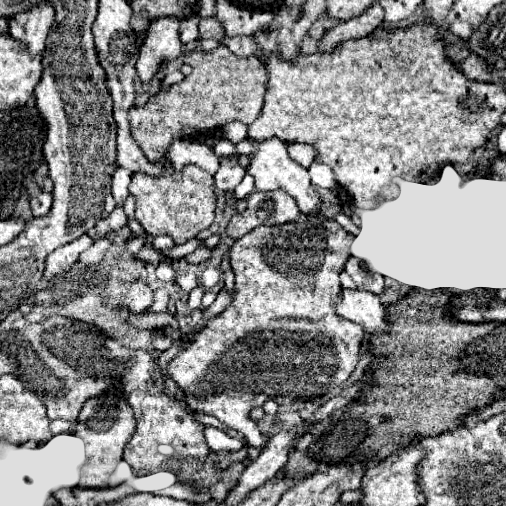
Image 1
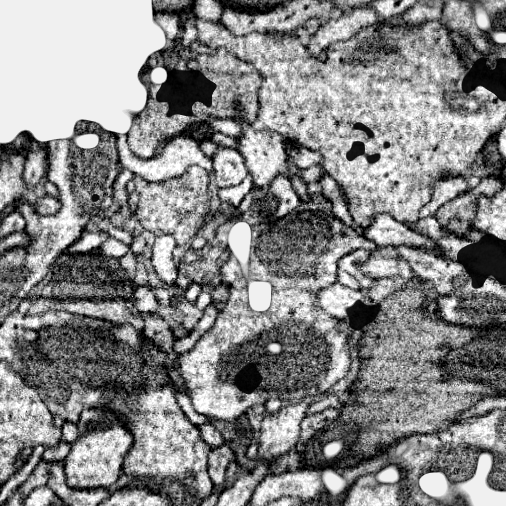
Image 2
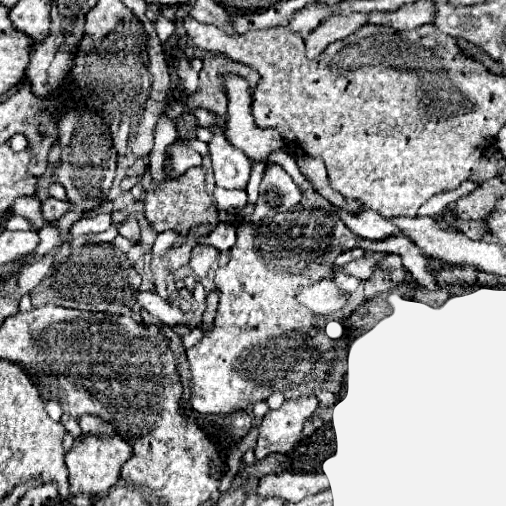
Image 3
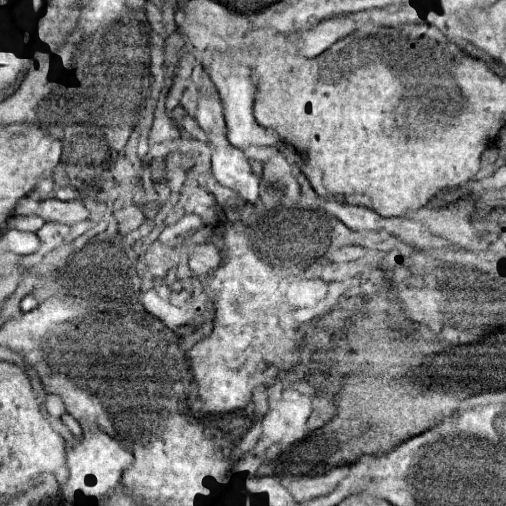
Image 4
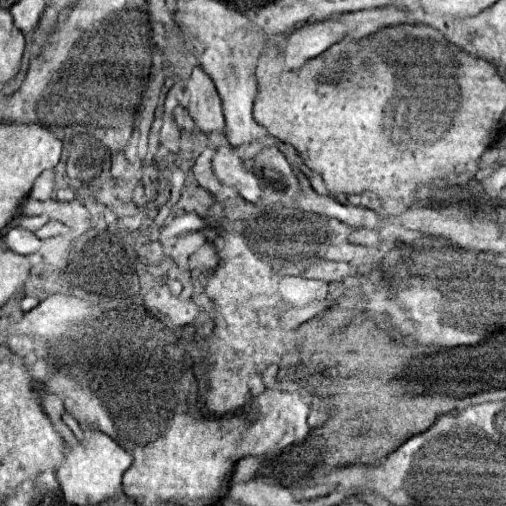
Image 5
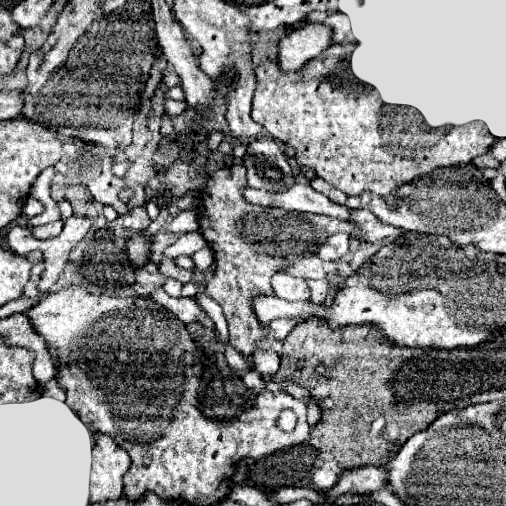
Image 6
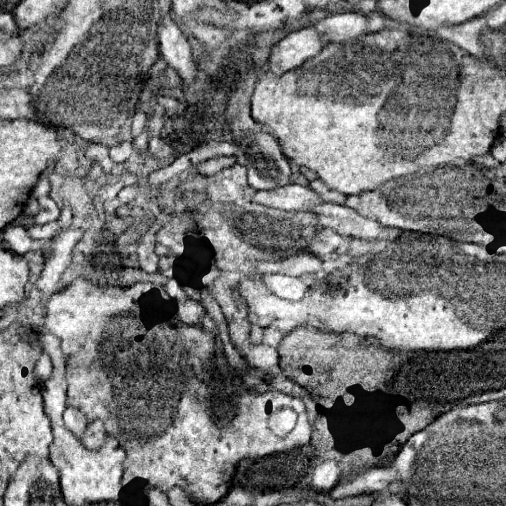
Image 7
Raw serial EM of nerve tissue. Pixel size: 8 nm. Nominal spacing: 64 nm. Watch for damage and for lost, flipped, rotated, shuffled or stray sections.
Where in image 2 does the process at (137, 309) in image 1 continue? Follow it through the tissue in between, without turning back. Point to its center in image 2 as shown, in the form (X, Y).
(146, 301)

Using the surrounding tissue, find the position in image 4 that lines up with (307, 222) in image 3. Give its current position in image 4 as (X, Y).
(307, 222)

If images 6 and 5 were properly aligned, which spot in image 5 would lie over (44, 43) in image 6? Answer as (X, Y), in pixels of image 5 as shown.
(44, 43)

